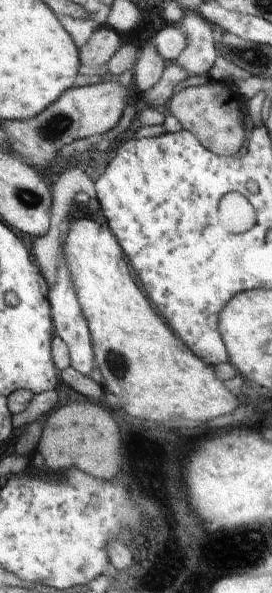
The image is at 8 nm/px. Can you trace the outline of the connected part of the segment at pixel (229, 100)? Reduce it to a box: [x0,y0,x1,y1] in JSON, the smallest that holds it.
[171,79,248,157]

